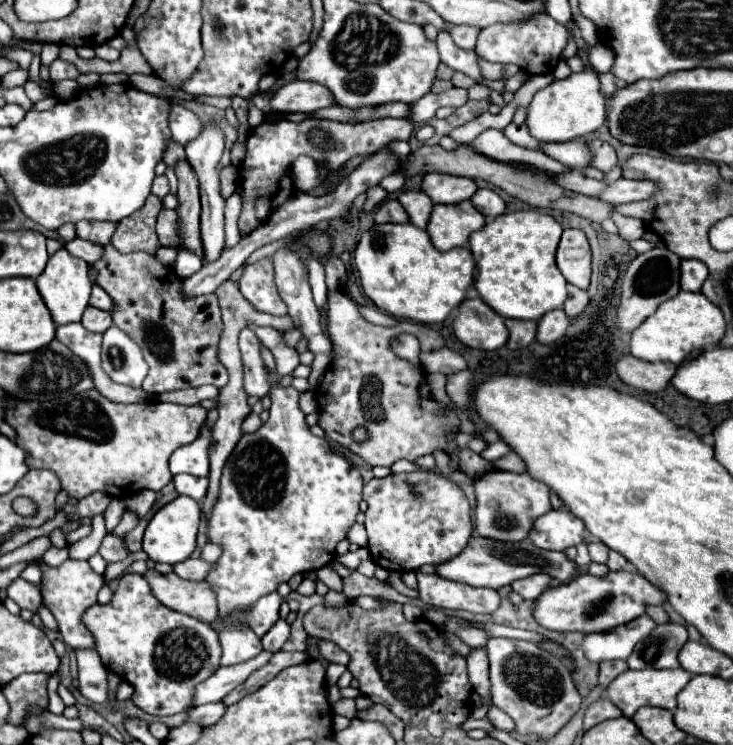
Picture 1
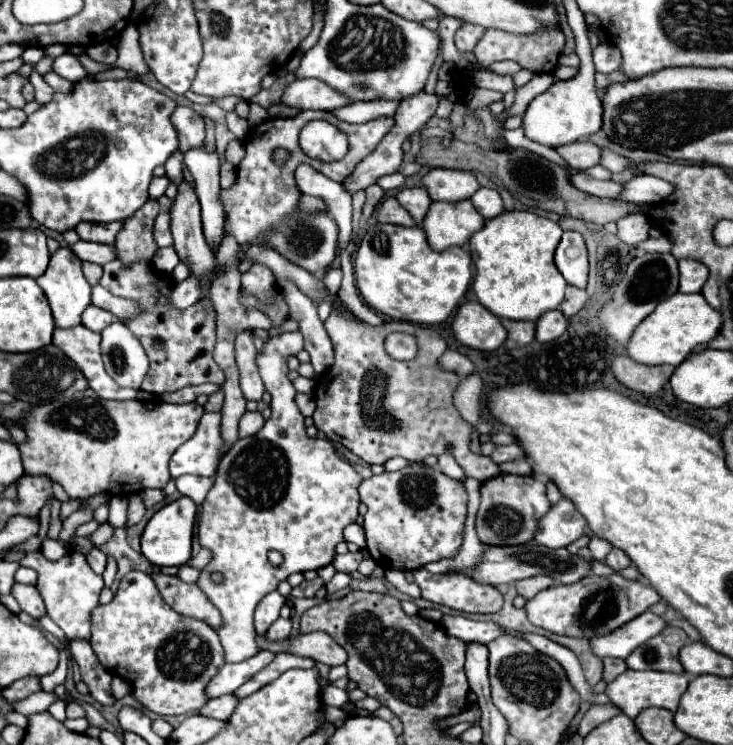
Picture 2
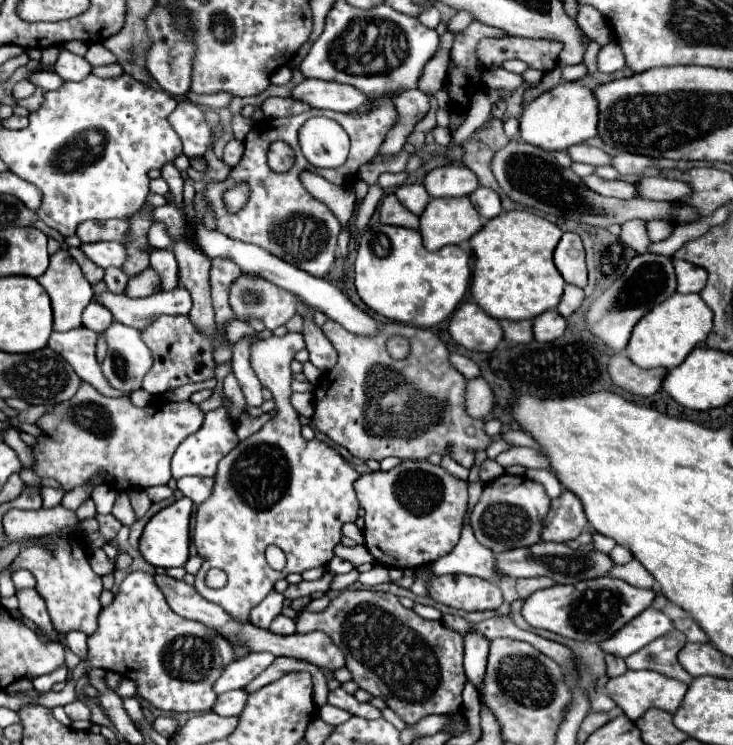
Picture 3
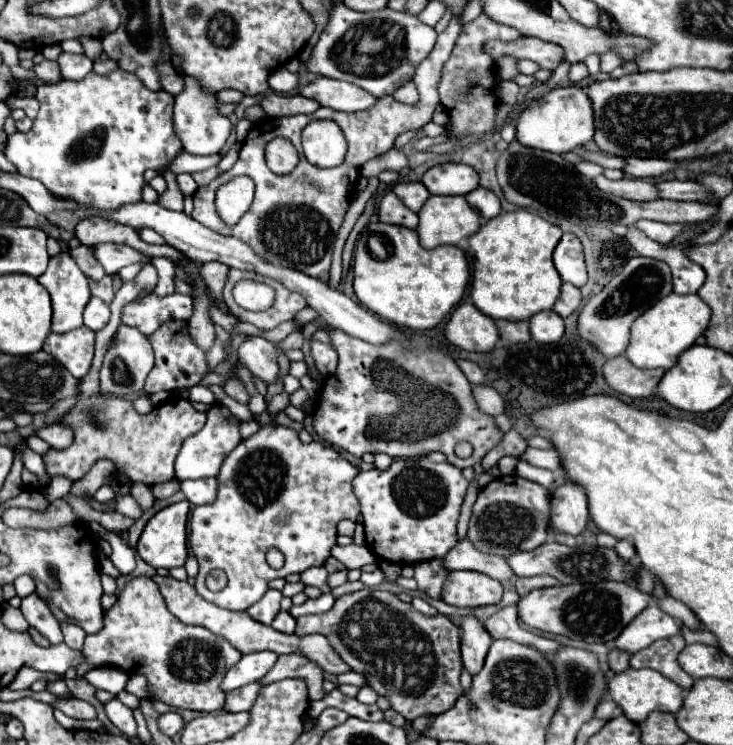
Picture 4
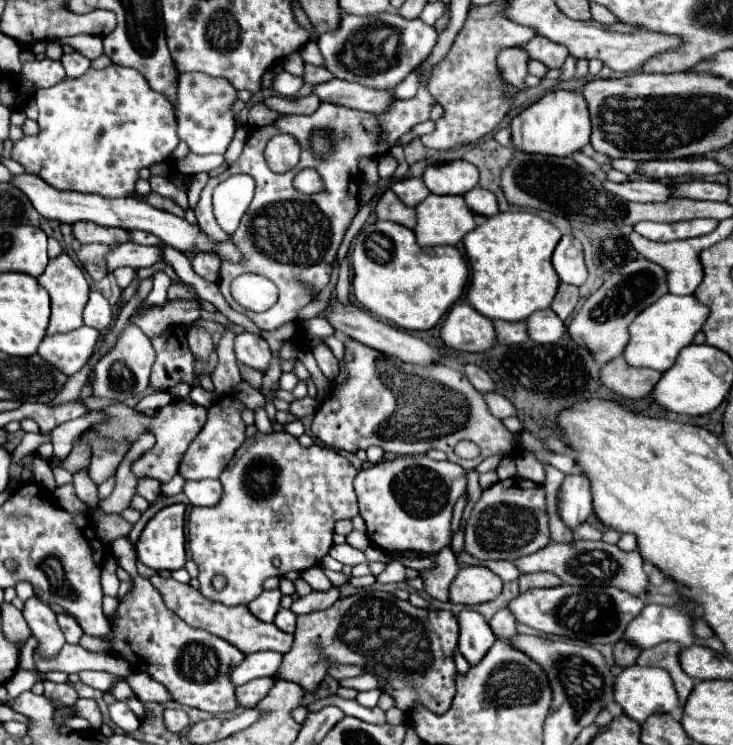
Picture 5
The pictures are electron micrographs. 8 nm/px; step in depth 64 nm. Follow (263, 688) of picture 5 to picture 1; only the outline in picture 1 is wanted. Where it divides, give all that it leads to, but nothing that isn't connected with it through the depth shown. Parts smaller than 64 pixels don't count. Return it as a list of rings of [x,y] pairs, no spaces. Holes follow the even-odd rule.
[[[214,702],[214,704],[204,704],[204,706],[196,706],[192,710],[188,710],[188,716],[184,722],[192,722],[192,724],[200,724],[200,726],[210,726],[216,724],[222,714],[226,712],[226,706],[222,702]]]

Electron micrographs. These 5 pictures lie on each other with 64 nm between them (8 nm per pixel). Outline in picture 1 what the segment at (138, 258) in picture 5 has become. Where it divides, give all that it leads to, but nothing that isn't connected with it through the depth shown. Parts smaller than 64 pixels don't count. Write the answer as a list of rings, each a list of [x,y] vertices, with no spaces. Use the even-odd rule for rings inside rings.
[[[74,238],[70,242],[64,242],[64,248],[70,250],[72,256],[82,258],[88,264],[94,264],[102,256],[100,244],[94,244],[94,242],[88,242],[88,240],[80,240],[80,238]]]

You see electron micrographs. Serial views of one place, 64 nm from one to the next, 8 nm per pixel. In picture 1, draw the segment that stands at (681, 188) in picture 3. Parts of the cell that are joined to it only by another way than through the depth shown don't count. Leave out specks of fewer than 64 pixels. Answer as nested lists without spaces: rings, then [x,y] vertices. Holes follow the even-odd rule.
[[[616,180],[610,182],[604,192],[600,192],[600,196],[596,196],[598,200],[604,200],[608,204],[626,204],[626,202],[640,202],[652,196],[652,192],[656,190],[656,186],[652,182],[646,180]]]

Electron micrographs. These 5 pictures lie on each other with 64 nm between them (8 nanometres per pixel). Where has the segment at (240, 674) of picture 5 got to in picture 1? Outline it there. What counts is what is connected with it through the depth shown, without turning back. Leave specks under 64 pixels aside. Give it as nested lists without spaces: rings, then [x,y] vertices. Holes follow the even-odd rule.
[[[260,652],[256,658],[252,658],[248,662],[228,666],[228,668],[218,668],[208,680],[204,680],[204,684],[196,686],[196,696],[192,698],[192,706],[220,702],[238,684],[242,684],[254,670],[262,668],[270,658],[272,658],[270,652]]]

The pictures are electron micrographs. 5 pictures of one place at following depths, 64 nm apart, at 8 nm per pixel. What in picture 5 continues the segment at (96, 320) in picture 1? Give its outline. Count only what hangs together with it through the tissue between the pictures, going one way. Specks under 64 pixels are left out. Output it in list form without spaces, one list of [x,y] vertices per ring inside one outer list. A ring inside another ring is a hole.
[[[90,292],[90,300],[84,308],[84,324],[96,330],[108,328],[112,322],[112,306],[100,292]]]

